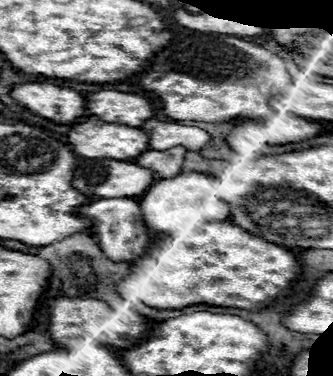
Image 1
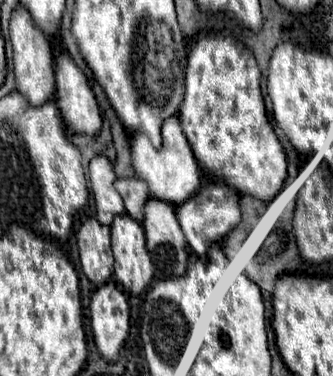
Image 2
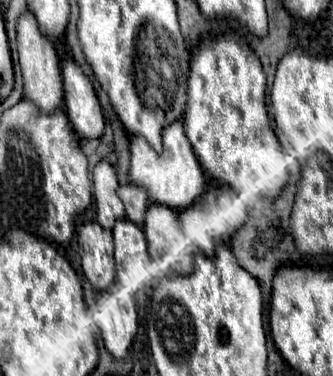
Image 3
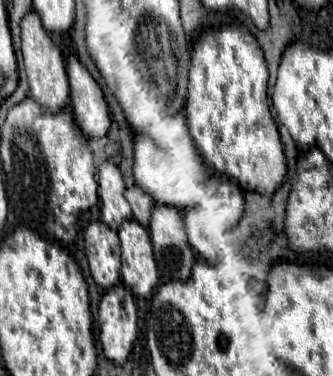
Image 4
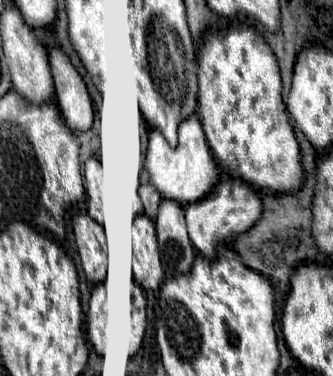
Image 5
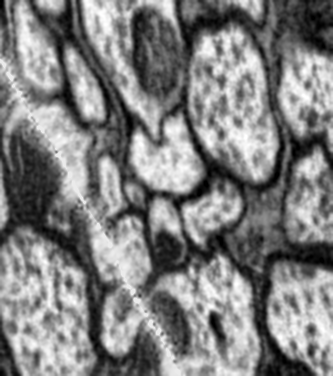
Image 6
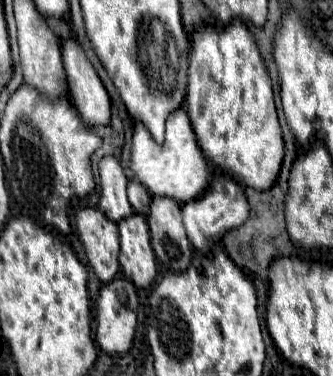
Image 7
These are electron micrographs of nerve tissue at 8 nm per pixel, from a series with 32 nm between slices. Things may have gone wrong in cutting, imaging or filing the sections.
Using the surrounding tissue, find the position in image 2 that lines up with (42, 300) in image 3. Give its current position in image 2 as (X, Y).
(37, 293)

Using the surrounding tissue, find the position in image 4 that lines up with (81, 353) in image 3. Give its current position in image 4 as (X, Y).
(81, 361)

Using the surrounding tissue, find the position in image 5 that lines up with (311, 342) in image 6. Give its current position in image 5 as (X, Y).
(328, 346)

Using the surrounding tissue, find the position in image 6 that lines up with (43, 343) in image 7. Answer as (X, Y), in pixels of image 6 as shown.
(45, 347)

